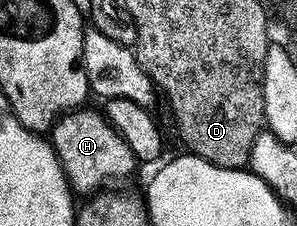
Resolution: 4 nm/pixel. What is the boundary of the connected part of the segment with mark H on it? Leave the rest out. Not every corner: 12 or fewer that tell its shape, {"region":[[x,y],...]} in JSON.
{"region":[[100,111],[60,116],[50,142],[68,186],[95,196],[138,168]]}

